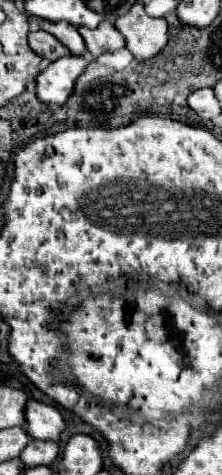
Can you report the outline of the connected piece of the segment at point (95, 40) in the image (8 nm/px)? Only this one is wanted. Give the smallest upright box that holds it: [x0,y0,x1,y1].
[78,21,124,57]

